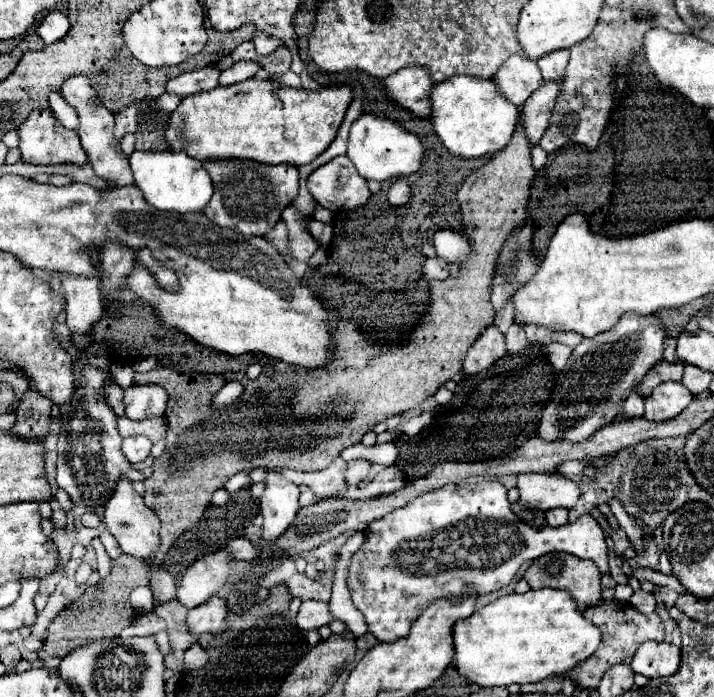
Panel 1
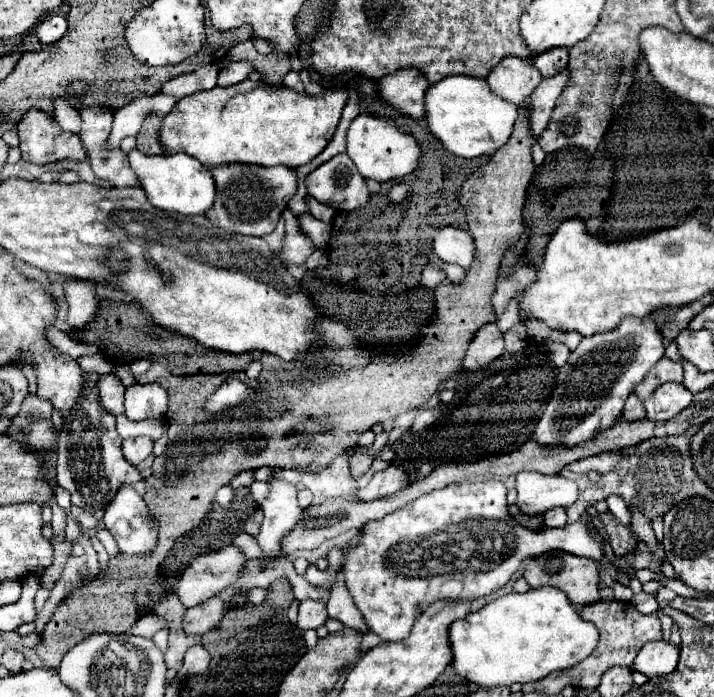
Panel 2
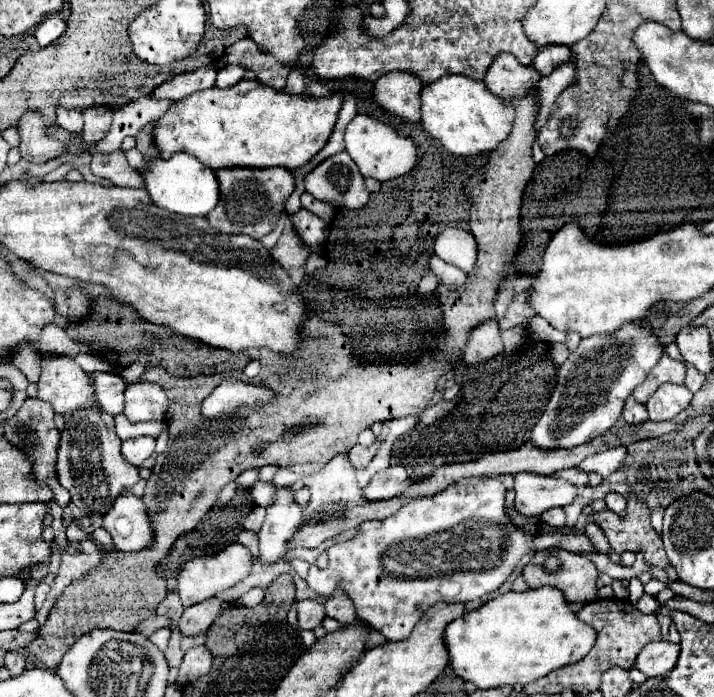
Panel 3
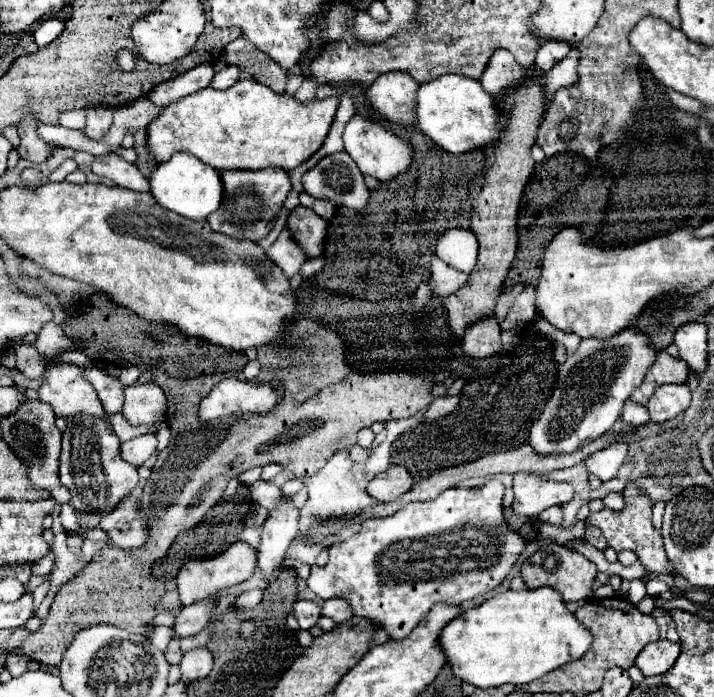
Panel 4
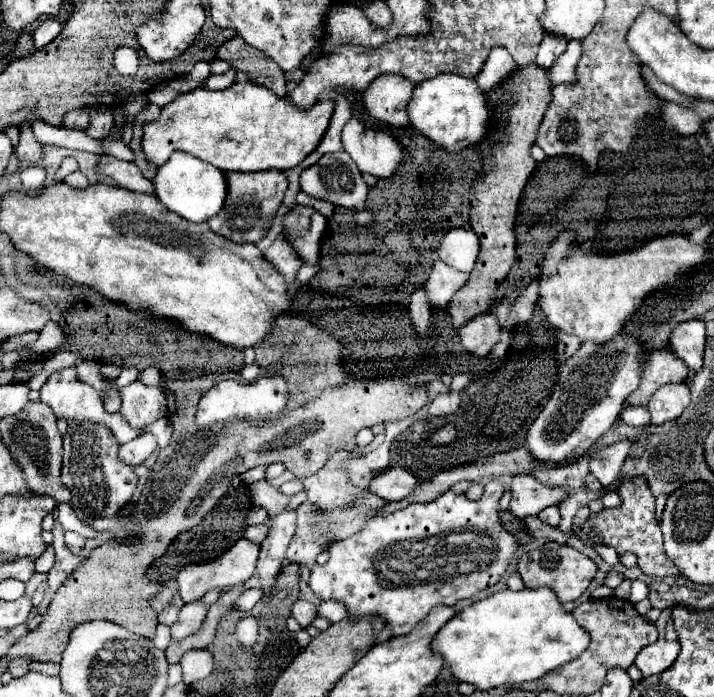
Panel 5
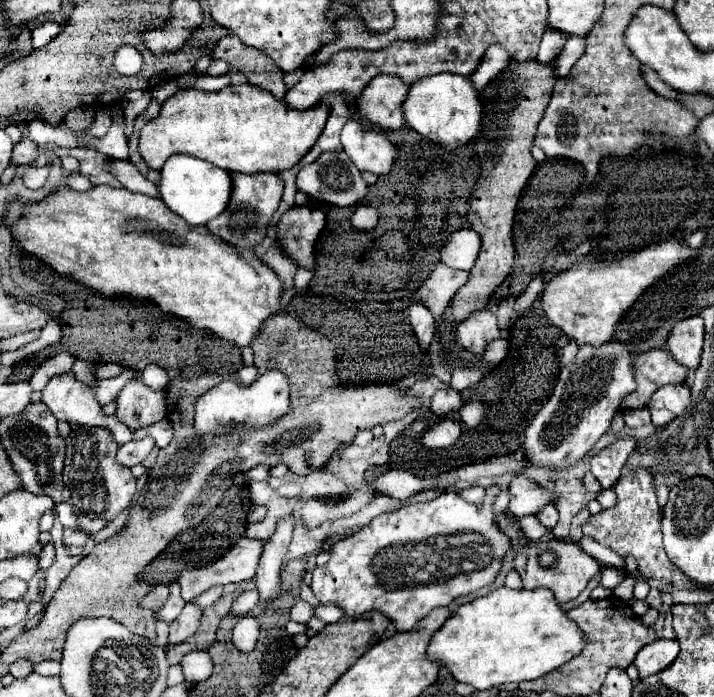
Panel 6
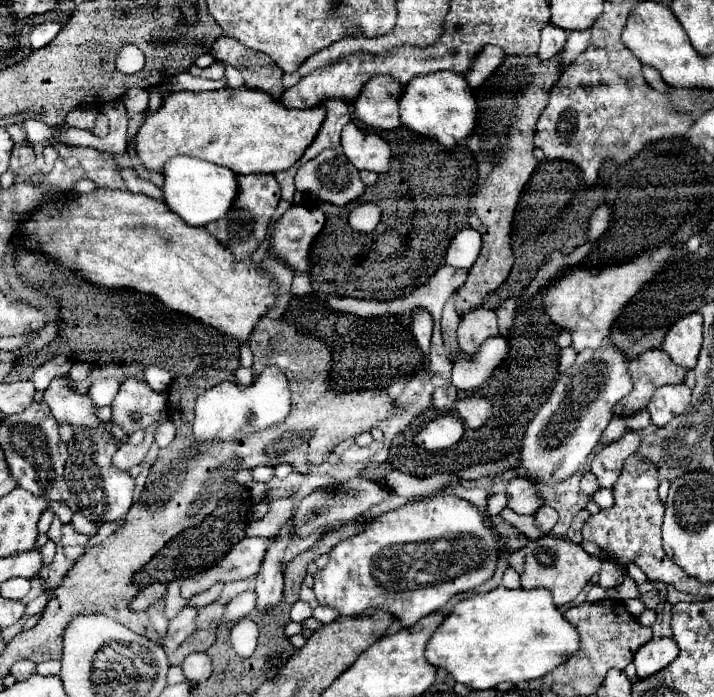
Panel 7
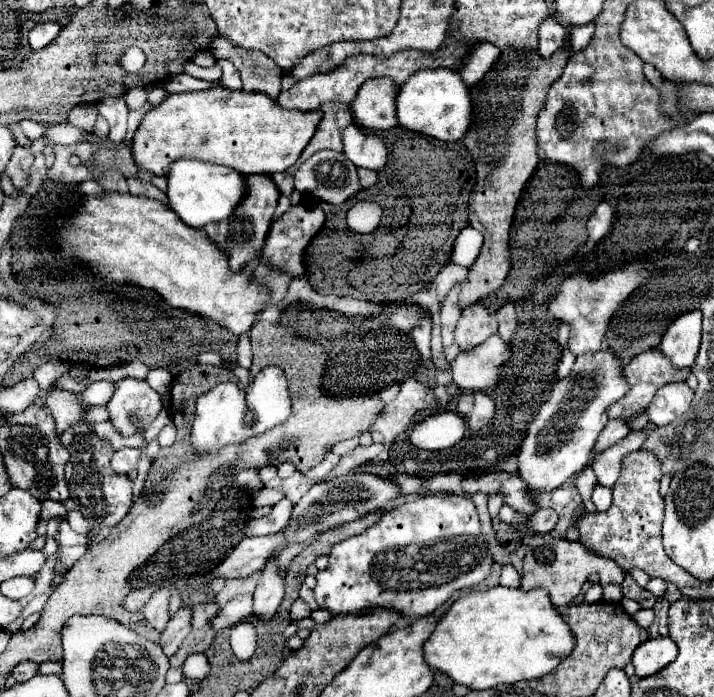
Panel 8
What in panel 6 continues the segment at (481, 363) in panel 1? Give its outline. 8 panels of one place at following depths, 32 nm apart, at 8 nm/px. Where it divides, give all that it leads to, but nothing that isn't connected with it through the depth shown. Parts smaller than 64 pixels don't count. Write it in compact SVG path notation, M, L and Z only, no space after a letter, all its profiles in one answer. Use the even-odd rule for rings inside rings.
M490 310L474 312L470 316L470 320L464 320L458 326L458 338L460 338L460 344L468 352L472 352L472 354L484 354L486 346L492 340L500 338L494 312L490 312Z

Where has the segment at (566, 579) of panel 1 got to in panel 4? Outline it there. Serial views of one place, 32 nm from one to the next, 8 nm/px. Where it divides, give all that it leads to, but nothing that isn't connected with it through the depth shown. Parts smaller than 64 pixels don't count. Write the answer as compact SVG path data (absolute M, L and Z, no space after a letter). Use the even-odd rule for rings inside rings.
M558 544L536 550L534 556L522 564L522 578L528 588L540 588L540 586L556 588L562 594L564 602L580 602L580 600L594 598L592 584L596 580L596 574L598 570L588 558L584 558L580 552L568 550Z

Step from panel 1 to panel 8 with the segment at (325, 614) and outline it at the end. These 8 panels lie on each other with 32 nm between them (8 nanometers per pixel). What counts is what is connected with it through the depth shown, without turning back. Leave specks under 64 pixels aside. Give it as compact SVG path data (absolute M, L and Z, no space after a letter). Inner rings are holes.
M296 600L294 604L292 604L292 610L290 610L290 616L292 616L292 620L302 620L302 618L308 618L312 614L312 610L310 610L310 606L304 602L304 600Z

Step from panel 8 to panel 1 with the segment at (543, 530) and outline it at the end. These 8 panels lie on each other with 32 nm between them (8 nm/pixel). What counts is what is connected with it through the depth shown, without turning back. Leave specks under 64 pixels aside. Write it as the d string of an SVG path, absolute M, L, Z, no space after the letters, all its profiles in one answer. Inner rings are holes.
M554 508L546 512L548 526L564 526L568 522L568 510L566 508Z

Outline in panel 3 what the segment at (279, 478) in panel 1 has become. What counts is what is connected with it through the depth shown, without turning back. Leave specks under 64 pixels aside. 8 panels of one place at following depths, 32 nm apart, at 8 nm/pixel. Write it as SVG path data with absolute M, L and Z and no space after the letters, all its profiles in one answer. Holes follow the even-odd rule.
M276 486L276 494L266 506L266 518L258 532L262 564L268 566L284 558L286 542L300 522L302 508L296 504L292 490L286 486Z

